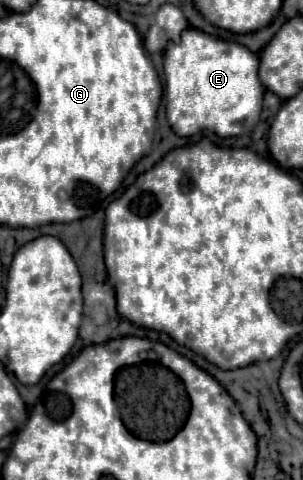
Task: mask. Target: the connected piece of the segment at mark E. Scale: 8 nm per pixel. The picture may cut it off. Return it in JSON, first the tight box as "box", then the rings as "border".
{"box":[164,29,264,137],"border":[[[186,29],[180,43],[168,43],[164,51],[166,75],[166,117],[178,137],[190,137],[200,131],[212,131],[218,137],[240,137],[260,119],[264,85],[258,77],[260,59],[240,43],[216,39],[200,29]]]}

